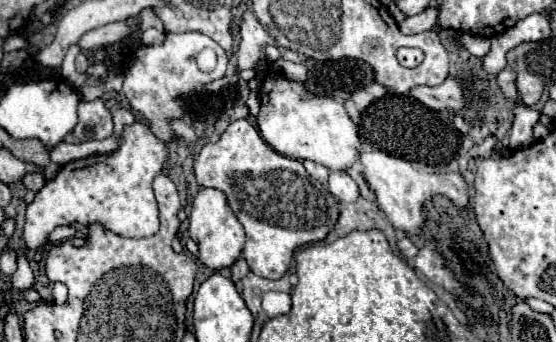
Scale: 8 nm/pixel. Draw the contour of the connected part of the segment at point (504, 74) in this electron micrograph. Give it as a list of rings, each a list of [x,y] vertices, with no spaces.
[[[503,68],[497,74],[497,84],[503,90],[503,94],[511,100],[515,100],[515,72],[511,68]]]

